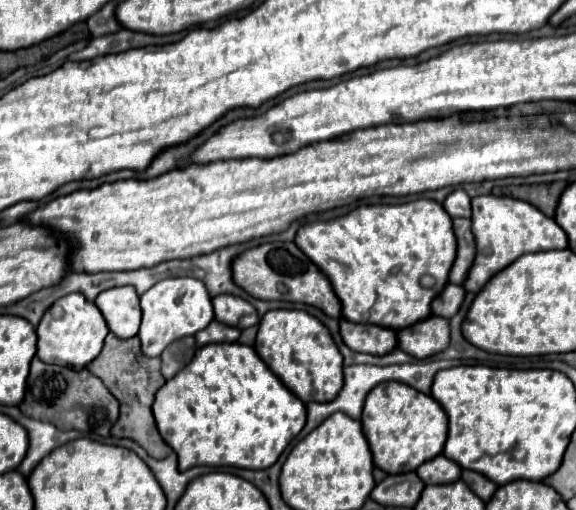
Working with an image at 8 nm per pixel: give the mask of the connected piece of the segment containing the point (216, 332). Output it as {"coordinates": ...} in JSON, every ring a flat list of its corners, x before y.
{"coordinates":[[212,321,206,329,196,333,196,345,202,347,208,343,224,343,224,341,234,343,234,341,238,341,238,337,240,337,240,331,236,327,224,325,220,321]]}

